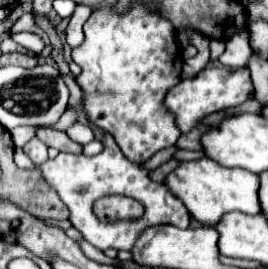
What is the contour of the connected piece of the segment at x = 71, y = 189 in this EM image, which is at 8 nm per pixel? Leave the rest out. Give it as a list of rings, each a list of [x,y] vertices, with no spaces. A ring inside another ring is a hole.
[[[111,133],[103,135],[103,151],[99,155],[85,157],[85,155],[59,153],[55,159],[49,159],[43,165],[39,165],[39,169],[43,171],[43,177],[49,181],[49,185],[57,189],[63,203],[69,207],[71,225],[75,229],[79,229],[85,235],[85,239],[91,245],[99,247],[101,251],[105,251],[105,249],[129,251],[133,247],[133,243],[137,241],[137,235],[145,227],[171,223],[175,227],[187,229],[191,223],[191,217],[189,217],[185,205],[175,195],[169,193],[169,189],[165,187],[164,183],[153,183],[149,179],[149,171],[145,171],[137,163],[131,163],[121,153],[119,145],[115,145],[115,139],[111,137]],[[105,195],[125,195],[125,197],[139,201],[145,207],[143,217],[133,217],[127,221],[105,221],[105,219],[95,217],[93,203]]]

